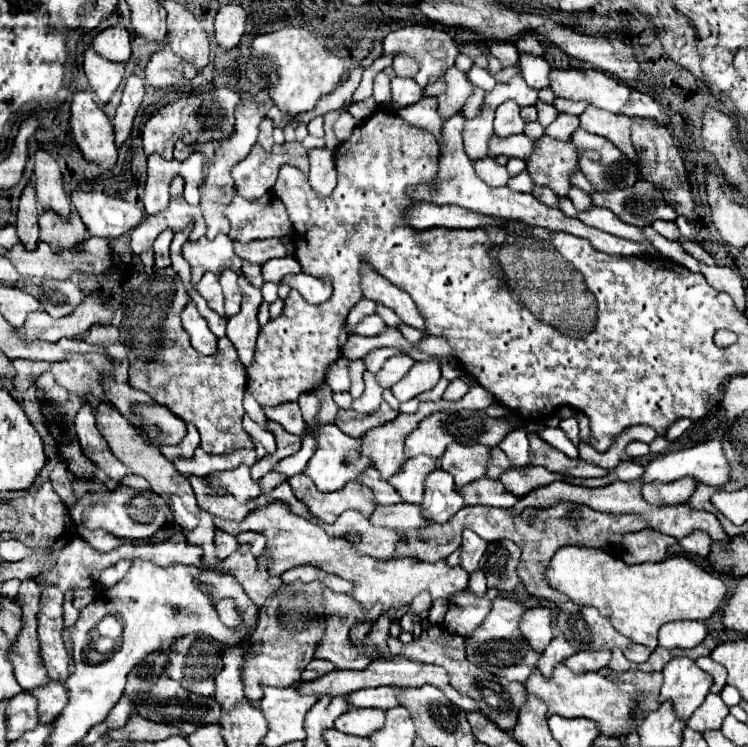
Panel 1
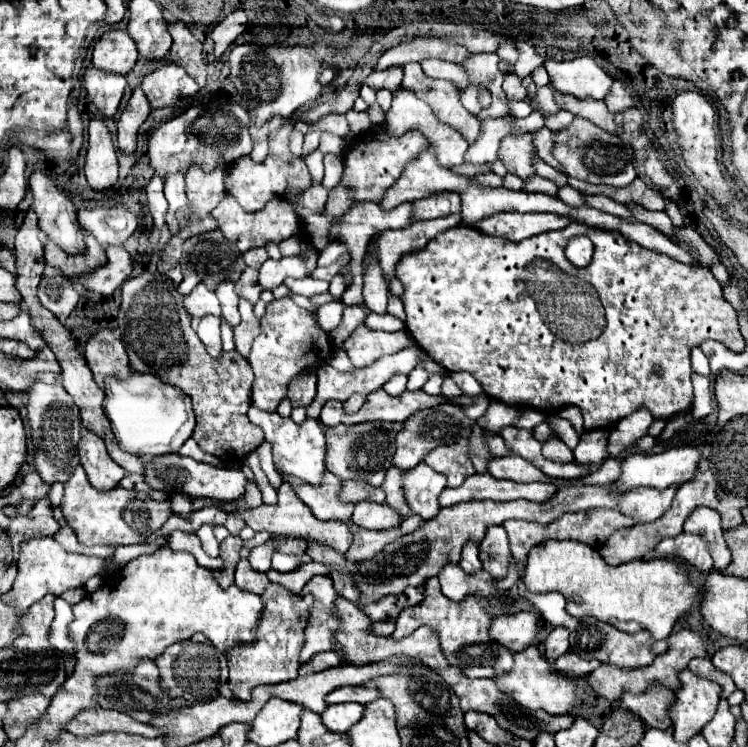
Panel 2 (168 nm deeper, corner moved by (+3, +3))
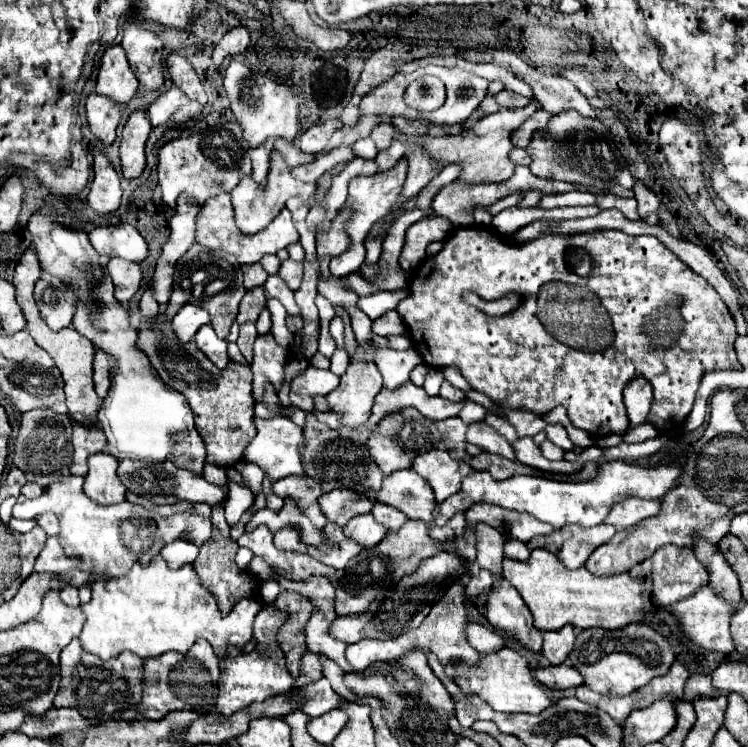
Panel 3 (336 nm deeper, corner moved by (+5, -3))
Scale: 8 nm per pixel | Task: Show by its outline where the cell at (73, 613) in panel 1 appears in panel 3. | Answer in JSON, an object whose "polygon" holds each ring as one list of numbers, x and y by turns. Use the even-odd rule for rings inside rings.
{"polygon":[[72,640,60,654,62,680,54,698,54,706,76,708,84,718,106,720,136,720,140,716,138,706,142,700,142,658,132,652,122,652,118,658,102,662,80,648,78,640]]}

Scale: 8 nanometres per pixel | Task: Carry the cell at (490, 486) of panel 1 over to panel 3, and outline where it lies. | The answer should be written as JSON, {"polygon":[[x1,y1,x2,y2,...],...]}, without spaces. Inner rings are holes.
{"polygon":[[606,462,598,470,598,478,592,482,558,482,540,476,514,476,502,482,492,480,488,472,472,472,468,478,462,480,460,492,452,494,448,500,434,508,434,524,444,526,456,512,466,512,476,502,496,504,516,512,528,512,534,518,552,524,556,530,564,524,580,524,580,526,596,526,600,524,612,504,620,502,628,496,638,498,662,498,666,492,680,484,682,468,674,464,658,464,658,466,640,466,632,462]]}

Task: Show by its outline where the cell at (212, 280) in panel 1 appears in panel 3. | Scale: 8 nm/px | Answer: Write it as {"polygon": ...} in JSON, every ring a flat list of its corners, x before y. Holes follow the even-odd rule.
{"polygon":[[186,304,180,308,180,312,172,318,174,332,182,342,190,342,200,326,210,324,210,314,196,304]]}

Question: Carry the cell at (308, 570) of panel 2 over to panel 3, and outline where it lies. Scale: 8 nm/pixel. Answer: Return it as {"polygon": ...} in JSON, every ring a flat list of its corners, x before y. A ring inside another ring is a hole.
{"polygon":[[264,580,260,584,260,598,264,604,272,604,280,592,282,592,282,586,276,580]]}

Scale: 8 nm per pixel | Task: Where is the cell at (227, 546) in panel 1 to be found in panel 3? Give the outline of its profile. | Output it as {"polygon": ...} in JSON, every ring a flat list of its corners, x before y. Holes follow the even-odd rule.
{"polygon":[[174,540,172,544,166,544,160,554,164,556,164,560,168,562,170,568,180,568,184,564,192,564,198,556,200,548,192,542,182,542,182,540]]}

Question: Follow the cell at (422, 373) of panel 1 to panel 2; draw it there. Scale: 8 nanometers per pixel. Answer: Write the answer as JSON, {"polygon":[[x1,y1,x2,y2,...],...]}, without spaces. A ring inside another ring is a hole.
{"polygon":[[416,366,410,374,408,374,408,390,418,390,426,384,428,380,428,372,422,366]]}

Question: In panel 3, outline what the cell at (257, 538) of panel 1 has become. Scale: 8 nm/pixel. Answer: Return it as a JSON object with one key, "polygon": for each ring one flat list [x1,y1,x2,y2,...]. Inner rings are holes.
{"polygon":[[68,476,66,480,52,484,44,490,44,494,36,500,26,500,24,504,14,506,16,518,34,518,38,512,52,510,60,520,58,540,66,552,66,556,76,556,82,560,80,570,88,574,96,574,98,580,108,580,116,576,124,576,134,562,148,564,164,544,180,538,184,532,190,532,194,544,202,546,210,540,212,520,200,514,180,512,174,516,158,516,140,504,130,504,128,500,112,506,102,506,92,502,82,492,84,478]]}

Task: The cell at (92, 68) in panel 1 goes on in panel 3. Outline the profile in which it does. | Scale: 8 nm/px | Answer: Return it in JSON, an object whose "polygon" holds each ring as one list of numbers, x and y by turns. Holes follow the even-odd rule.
{"polygon":[[92,92,86,98,86,114,92,134,96,134,96,138,100,138,104,144,112,144,116,138,116,126,120,122,122,108,116,108,116,104,112,104,112,100,106,96]]}

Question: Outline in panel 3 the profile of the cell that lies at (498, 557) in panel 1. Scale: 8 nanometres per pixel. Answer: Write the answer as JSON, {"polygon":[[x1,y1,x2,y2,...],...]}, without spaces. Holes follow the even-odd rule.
{"polygon":[[478,524,476,526,476,538,478,538,478,566,486,568,494,576,502,574,502,562,504,554,502,548,506,544,506,538,492,526,488,524]]}

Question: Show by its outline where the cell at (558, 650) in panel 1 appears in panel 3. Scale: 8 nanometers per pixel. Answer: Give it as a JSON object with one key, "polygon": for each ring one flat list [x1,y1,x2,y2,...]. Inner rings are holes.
{"polygon":[[564,626,560,630,554,632,544,632,544,646,542,646,542,654,550,664,562,664,570,650,574,648,574,628,572,626]]}

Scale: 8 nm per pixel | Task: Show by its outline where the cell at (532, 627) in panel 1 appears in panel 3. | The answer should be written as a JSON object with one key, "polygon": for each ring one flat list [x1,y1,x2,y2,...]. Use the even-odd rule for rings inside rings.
{"polygon":[[468,624,468,642,482,654,490,654,506,646,506,640,490,624]]}

